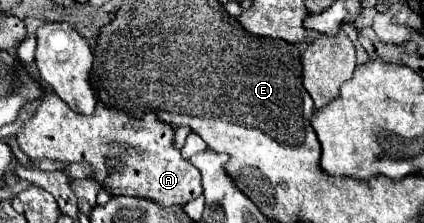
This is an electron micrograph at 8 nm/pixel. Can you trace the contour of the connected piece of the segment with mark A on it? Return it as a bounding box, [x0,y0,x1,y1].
[16,90,202,204]

